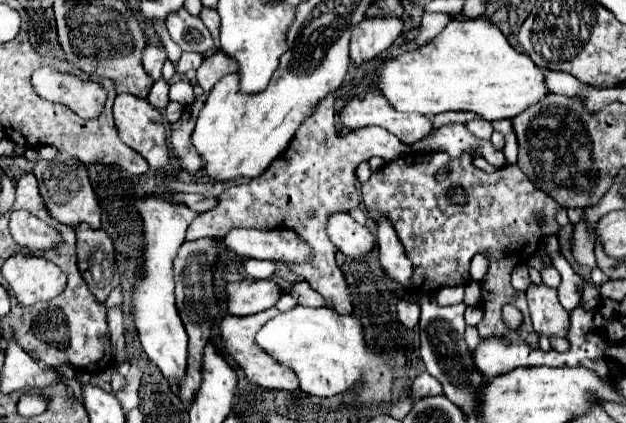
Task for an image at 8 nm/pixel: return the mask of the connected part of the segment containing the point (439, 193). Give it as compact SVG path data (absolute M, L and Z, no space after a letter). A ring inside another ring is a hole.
M412 153L412 159L400 157L380 171L372 173L362 185L362 201L366 211L376 217L384 215L396 229L408 259L414 263L414 279L410 289L400 289L390 277L384 274L386 284L396 295L418 303L428 291L438 291L452 283L452 269L468 269L476 253L488 253L490 269L482 281L482 309L484 316L476 329L482 339L522 339L528 347L538 349L538 335L532 329L526 293L514 291L510 285L510 273L516 265L527 261L536 254L543 240L550 235L558 235L560 225L556 223L556 213L562 209L552 197L536 189L530 179L520 171L518 165L506 165L492 175L476 169L472 157L464 153L452 159L448 153ZM448 169L448 177L438 181L436 173ZM532 209L540 209L546 217L542 225L532 219ZM512 303L524 315L524 325L520 331L510 331L502 323L502 305Z

